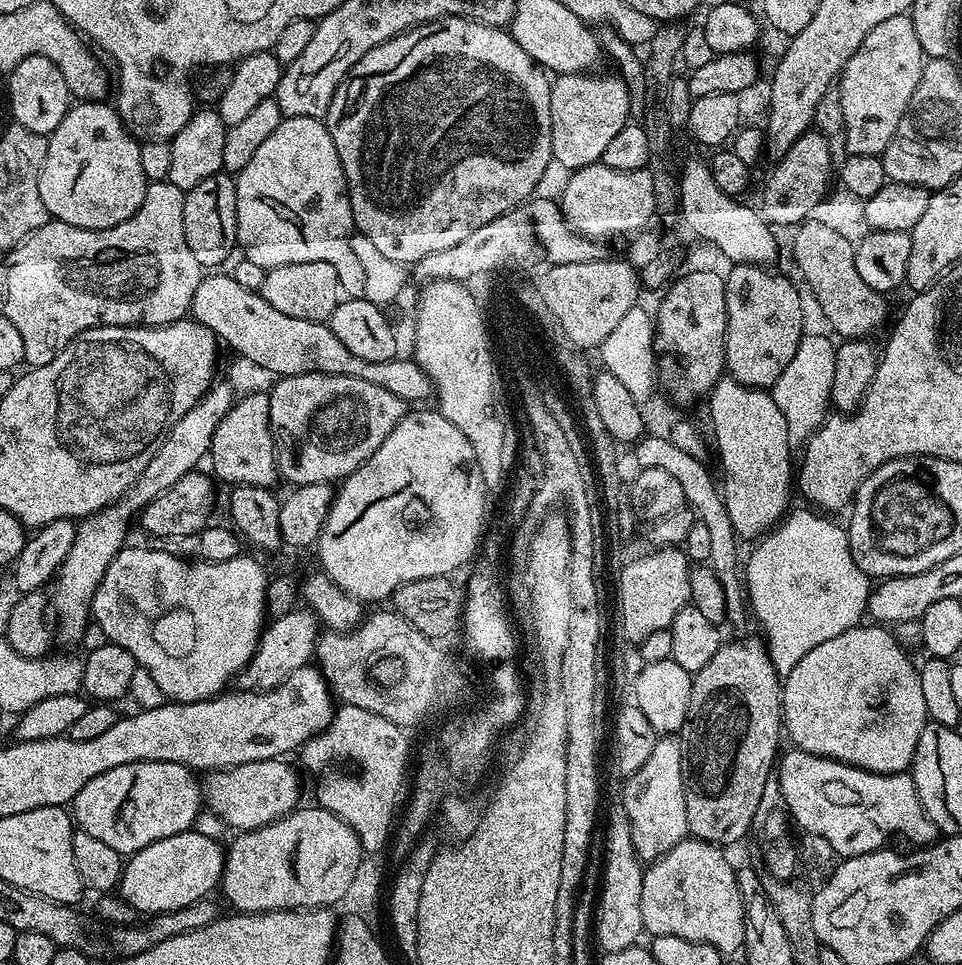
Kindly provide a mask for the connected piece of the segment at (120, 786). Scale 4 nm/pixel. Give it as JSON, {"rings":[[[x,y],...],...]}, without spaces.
{"rings":[[[134,762],[126,766],[116,766],[97,777],[90,778],[82,790],[78,790],[76,799],[70,805],[71,815],[79,831],[106,842],[113,850],[122,854],[131,854],[174,834],[182,834],[193,827],[196,816],[202,809],[202,788],[195,780],[193,769],[178,762]]]}

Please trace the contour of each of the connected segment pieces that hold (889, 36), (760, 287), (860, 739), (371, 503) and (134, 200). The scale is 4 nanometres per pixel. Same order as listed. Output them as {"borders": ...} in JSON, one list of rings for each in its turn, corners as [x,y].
{"borders":[[[[911,15],[886,18],[886,22],[878,22],[878,26],[866,34],[862,46],[858,46],[850,62],[846,62],[838,80],[842,114],[846,118],[844,147],[849,153],[871,156],[884,153],[908,109],[925,63]]],[[[738,264],[726,272],[726,338],[724,362],[731,379],[748,388],[771,389],[778,374],[786,370],[798,342],[805,335],[804,304],[800,292],[784,276],[775,276],[758,264]]],[[[857,626],[851,628],[842,634],[838,634],[838,638],[830,638],[830,642],[822,642],[822,646],[816,646],[814,650],[810,650],[810,654],[806,654],[806,658],[802,658],[802,662],[798,662],[798,666],[794,666],[794,670],[790,670],[790,674],[783,677],[782,699],[784,701],[784,722],[782,728],[786,733],[787,739],[789,736],[796,743],[793,745],[799,751],[818,754],[822,758],[830,758],[831,760],[837,760],[855,768],[861,768],[867,772],[877,772],[878,774],[886,774],[887,776],[895,772],[908,772],[912,767],[912,759],[916,753],[918,738],[922,734],[925,724],[929,723],[926,702],[922,699],[920,673],[917,665],[915,663],[912,665],[911,658],[904,653],[907,652],[905,645],[901,644],[887,627],[864,627]]],[[[432,410],[432,412],[409,411],[402,418],[402,422],[398,422],[398,426],[394,426],[394,430],[390,430],[390,438],[386,438],[386,442],[382,442],[382,446],[378,446],[378,450],[374,450],[374,454],[370,454],[370,458],[366,458],[366,462],[362,466],[358,466],[358,470],[345,476],[339,485],[338,491],[332,499],[332,507],[328,516],[325,517],[324,525],[321,526],[320,534],[314,543],[314,551],[316,550],[316,556],[320,559],[319,567],[325,576],[331,578],[333,584],[346,590],[346,594],[350,594],[355,600],[361,602],[387,601],[392,593],[397,592],[403,584],[409,584],[422,578],[451,577],[456,574],[452,572],[458,571],[464,563],[465,567],[473,559],[480,545],[481,533],[486,525],[484,495],[486,495],[484,479],[478,470],[474,450],[470,446],[470,442],[466,442],[466,434],[462,434],[462,430],[458,430],[458,426],[454,426],[454,422],[447,420],[438,410]]],[[[76,102],[48,137],[38,190],[49,217],[79,228],[109,228],[142,206],[150,181],[142,174],[137,137],[108,102]]]]}

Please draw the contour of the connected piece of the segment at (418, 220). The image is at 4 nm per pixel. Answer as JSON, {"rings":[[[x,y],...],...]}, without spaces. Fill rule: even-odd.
{"rings":[[[449,14],[440,20],[432,20],[429,24],[417,24],[414,28],[398,34],[394,38],[390,38],[386,42],[382,42],[382,46],[374,46],[374,50],[370,50],[370,54],[363,56],[358,63],[352,67],[348,77],[341,82],[338,90],[334,94],[334,98],[328,107],[328,115],[326,123],[330,138],[334,138],[334,150],[338,150],[338,158],[342,162],[342,170],[344,177],[348,183],[348,197],[350,198],[350,206],[352,207],[352,222],[357,233],[365,235],[374,242],[375,249],[380,254],[384,254],[394,262],[398,262],[405,266],[417,264],[422,258],[426,258],[426,254],[438,254],[441,250],[450,250],[450,246],[458,246],[458,242],[462,242],[462,238],[470,238],[470,234],[474,234],[474,230],[478,230],[482,226],[486,226],[486,222],[490,222],[494,218],[498,218],[502,214],[506,214],[512,208],[524,203],[537,191],[536,188],[540,184],[540,179],[544,176],[548,164],[553,163],[552,158],[552,123],[550,122],[550,94],[552,93],[552,80],[549,73],[540,65],[534,62],[534,58],[530,58],[530,54],[526,54],[526,50],[522,50],[522,46],[518,46],[518,42],[513,38],[511,31],[504,28],[495,28],[492,24],[482,24],[478,20],[473,20],[463,14]]]}

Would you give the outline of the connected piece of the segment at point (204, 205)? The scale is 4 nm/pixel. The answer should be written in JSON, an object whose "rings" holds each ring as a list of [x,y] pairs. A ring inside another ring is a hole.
{"rings":[[[221,170],[210,178],[198,182],[198,186],[187,189],[184,198],[184,225],[186,246],[194,258],[198,258],[201,269],[216,270],[219,264],[229,263],[228,255],[238,248],[236,239],[236,182],[229,173]]]}

